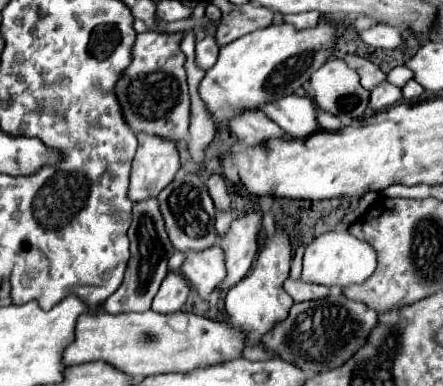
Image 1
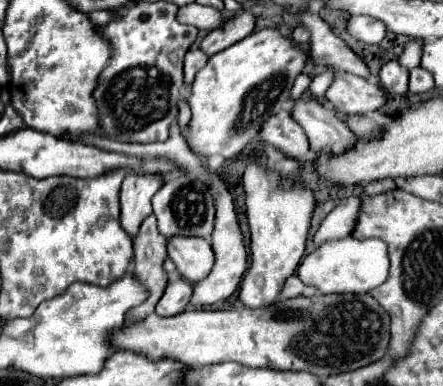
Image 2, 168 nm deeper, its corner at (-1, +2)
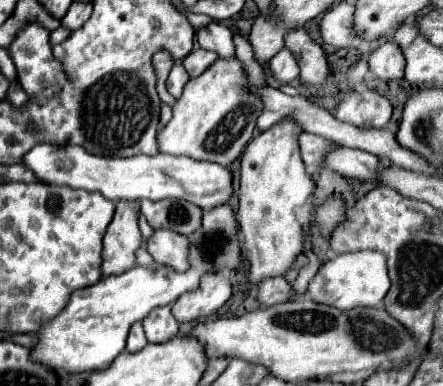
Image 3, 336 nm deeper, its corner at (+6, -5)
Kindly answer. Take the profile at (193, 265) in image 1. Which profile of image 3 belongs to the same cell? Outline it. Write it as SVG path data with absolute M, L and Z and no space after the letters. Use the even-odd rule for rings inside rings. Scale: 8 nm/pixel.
M156 229L148 241L146 241L148 253L154 257L160 265L170 265L176 271L188 269L188 237L168 231L168 229Z

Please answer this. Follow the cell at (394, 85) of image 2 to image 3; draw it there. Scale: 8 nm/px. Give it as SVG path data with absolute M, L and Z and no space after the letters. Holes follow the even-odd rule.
M392 39L370 55L370 71L382 81L400 81L404 77L404 67L406 59Z

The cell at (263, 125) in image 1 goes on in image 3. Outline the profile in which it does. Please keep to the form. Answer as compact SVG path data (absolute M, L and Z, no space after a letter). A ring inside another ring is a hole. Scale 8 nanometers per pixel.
M304 133L300 135L300 149L302 149L302 159L306 165L324 163L324 155L328 155L328 147L338 147L338 143L332 143L330 139L322 139L320 135L314 133Z

